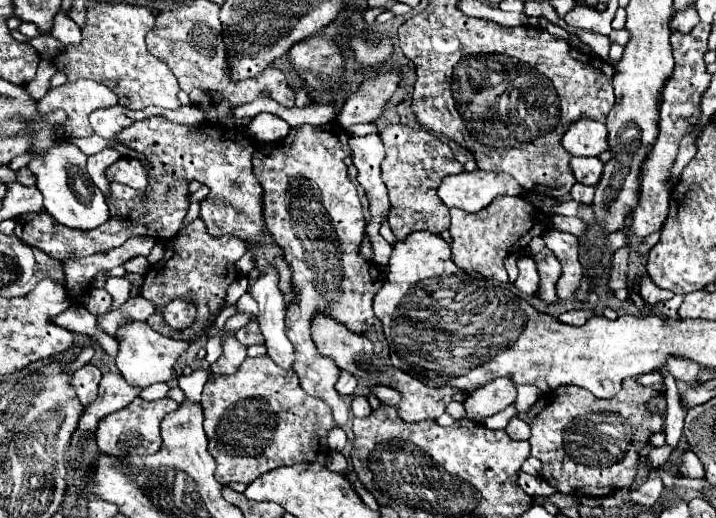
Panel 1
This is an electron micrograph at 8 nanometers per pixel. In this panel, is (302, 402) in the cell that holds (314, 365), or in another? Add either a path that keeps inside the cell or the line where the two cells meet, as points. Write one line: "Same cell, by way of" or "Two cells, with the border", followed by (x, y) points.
Two cells, with the border (292, 371), (297, 373), (301, 388), (309, 396), (320, 398), (331, 407), (336, 427)

